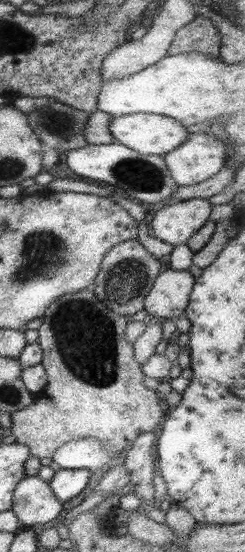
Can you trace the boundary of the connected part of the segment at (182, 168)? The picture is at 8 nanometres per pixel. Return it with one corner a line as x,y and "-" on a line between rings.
188,134
188,138
162,156
177,186
198,184
214,176
226,164
226,146
210,134

